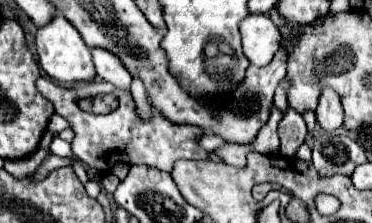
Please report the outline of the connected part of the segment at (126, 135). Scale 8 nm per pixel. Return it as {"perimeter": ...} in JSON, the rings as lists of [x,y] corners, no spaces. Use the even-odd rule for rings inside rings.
{"perimeter":[[[41,77],[37,81],[37,89],[41,91],[43,97],[47,97],[55,105],[55,113],[61,115],[63,119],[67,119],[71,129],[75,131],[75,137],[71,141],[73,155],[99,175],[107,173],[115,163],[147,165],[147,167],[155,167],[159,171],[171,173],[173,163],[177,159],[209,159],[211,157],[211,153],[199,145],[199,137],[205,133],[201,127],[173,123],[157,111],[153,113],[153,117],[149,121],[143,121],[137,115],[137,105],[135,105],[131,93],[125,89],[115,89],[115,85],[107,85],[107,81],[61,85],[49,77]],[[101,93],[117,95],[119,109],[109,115],[95,115],[95,113],[81,111],[75,105],[75,99],[79,99],[79,97],[93,97],[93,95],[101,95]]]}

